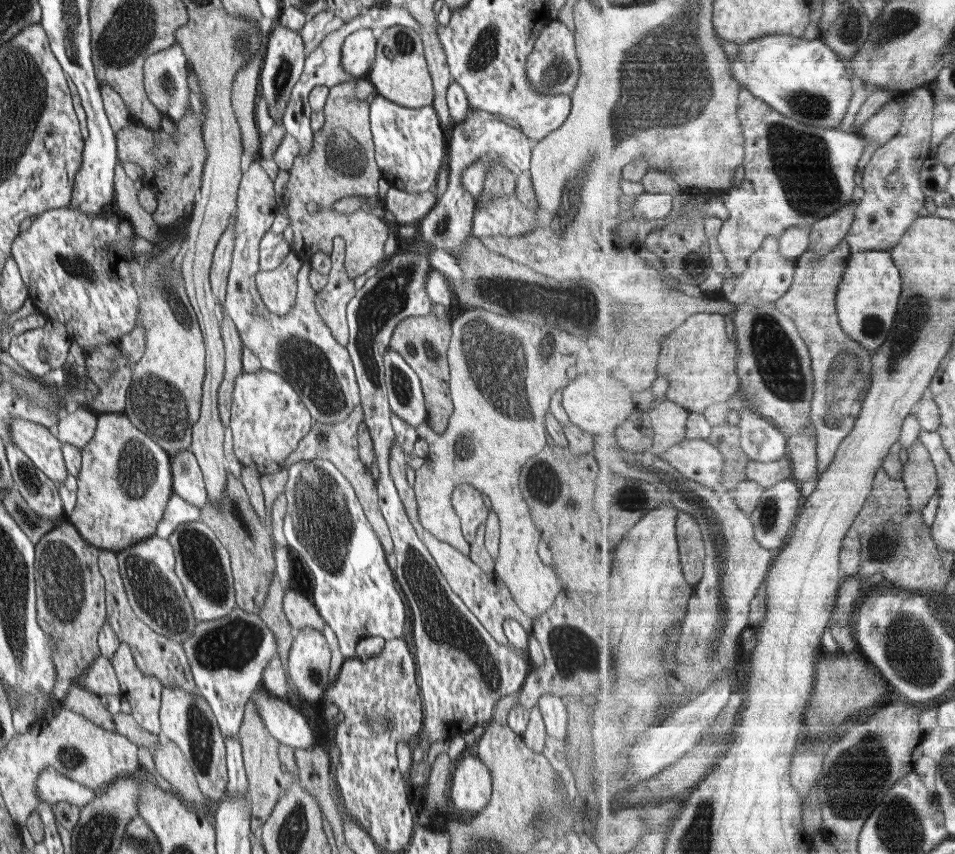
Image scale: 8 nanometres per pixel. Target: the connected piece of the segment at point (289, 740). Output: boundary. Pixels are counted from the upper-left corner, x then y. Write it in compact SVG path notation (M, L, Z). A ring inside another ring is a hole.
M260 686L251 694L256 710L268 732L280 743L293 749L305 749L317 744L305 716L285 699Z

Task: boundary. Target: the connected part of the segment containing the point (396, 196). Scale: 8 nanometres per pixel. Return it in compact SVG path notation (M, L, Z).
M390 187L384 196L382 206L386 208L388 217L398 224L417 224L436 206L437 199L434 188L423 193L410 194Z

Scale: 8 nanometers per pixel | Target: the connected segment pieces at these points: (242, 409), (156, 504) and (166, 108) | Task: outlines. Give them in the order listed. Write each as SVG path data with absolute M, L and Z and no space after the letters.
M261 369L252 373L243 372L236 378L229 425L233 434L233 451L242 466L256 468L261 475L278 473L314 422L316 420L310 416L294 387L282 376Z
M119 412L98 415L95 435L81 448L81 457L80 475L76 477L78 490L75 509L66 514L66 520L76 527L81 537L96 548L115 552L152 537L164 514L166 503L174 493L168 452L138 430L123 412Z
M174 43L168 48L162 49L145 58L144 84L150 102L154 104L164 117L176 122L185 115L187 100L189 99L189 88L187 76L189 72L186 55L179 43Z

